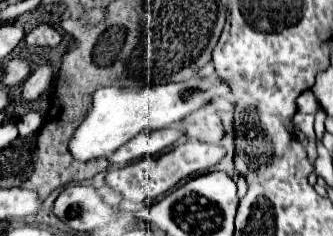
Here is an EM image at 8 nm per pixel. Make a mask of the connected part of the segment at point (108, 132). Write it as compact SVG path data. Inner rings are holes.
M192 77L182 83L152 85L152 87L142 87L138 91L128 89L128 87L126 89L116 89L116 87L98 89L92 95L92 109L88 111L86 119L76 127L68 143L68 151L72 153L76 161L84 163L84 161L98 159L98 157L110 157L120 145L130 141L142 129L174 127L184 136L178 124L186 115L206 105L212 97L226 97L226 95L230 95L230 87L226 83L220 83L218 77L210 77L210 79Z

